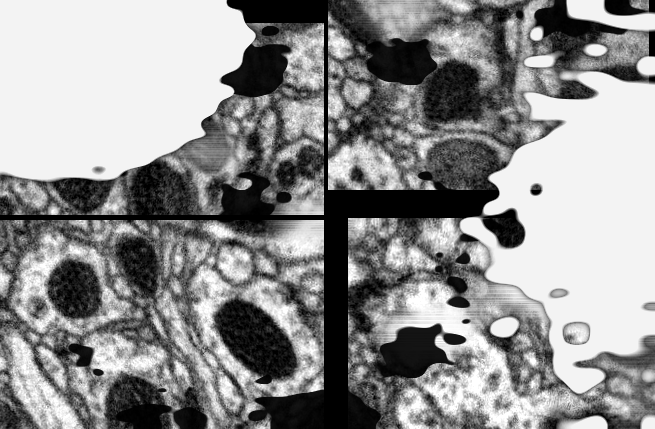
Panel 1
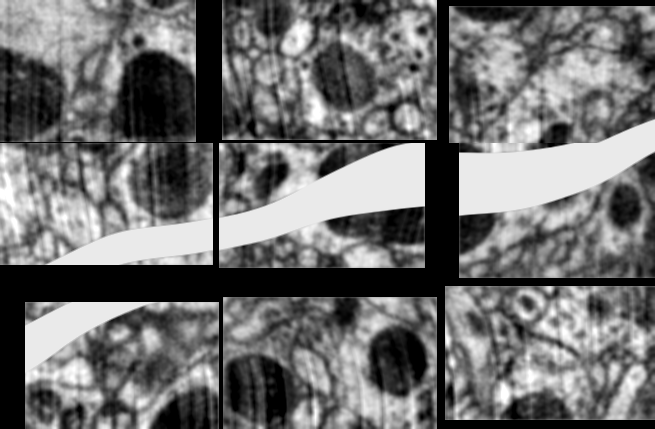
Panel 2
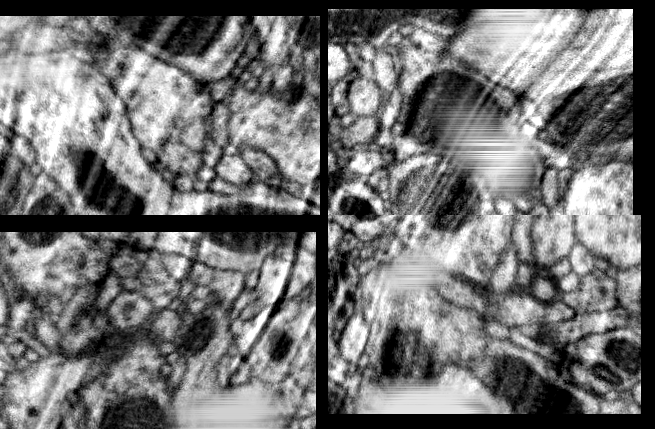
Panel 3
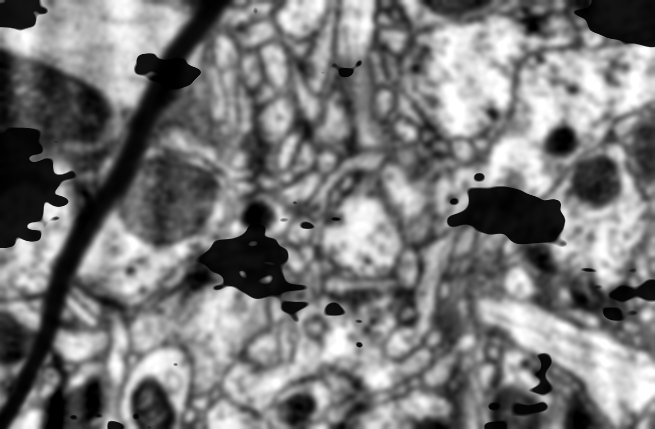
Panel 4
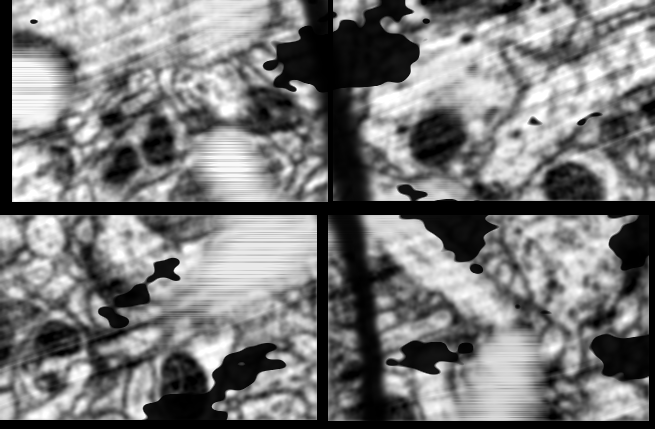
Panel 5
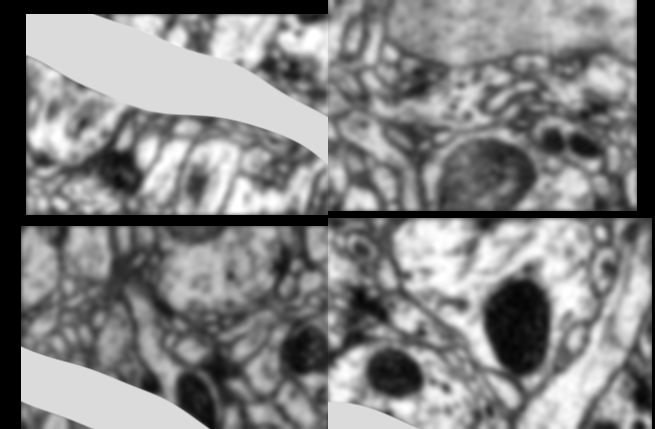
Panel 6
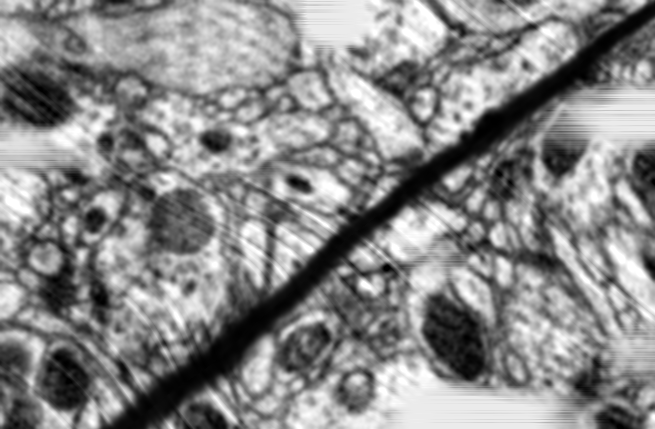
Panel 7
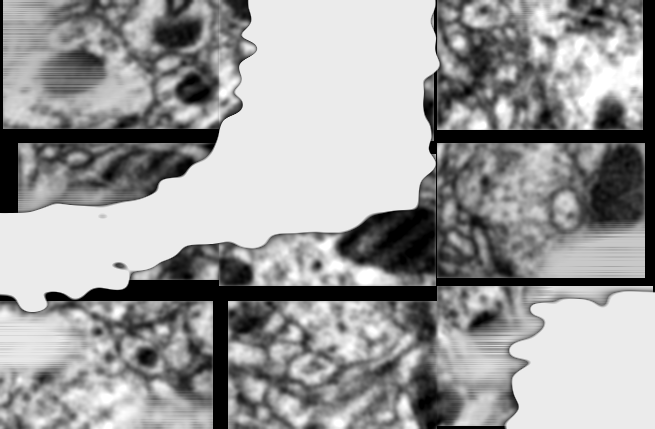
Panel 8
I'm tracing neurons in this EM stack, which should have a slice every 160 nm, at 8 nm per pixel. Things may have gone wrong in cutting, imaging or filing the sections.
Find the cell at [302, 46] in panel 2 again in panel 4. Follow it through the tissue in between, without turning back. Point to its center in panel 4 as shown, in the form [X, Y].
[300, 17]

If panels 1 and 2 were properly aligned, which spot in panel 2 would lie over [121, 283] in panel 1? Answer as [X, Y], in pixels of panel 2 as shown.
[540, 303]

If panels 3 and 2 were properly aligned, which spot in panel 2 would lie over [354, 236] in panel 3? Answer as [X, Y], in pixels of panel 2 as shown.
[275, 252]

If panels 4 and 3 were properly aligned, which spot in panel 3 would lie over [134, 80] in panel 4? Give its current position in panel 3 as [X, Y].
[547, 78]

